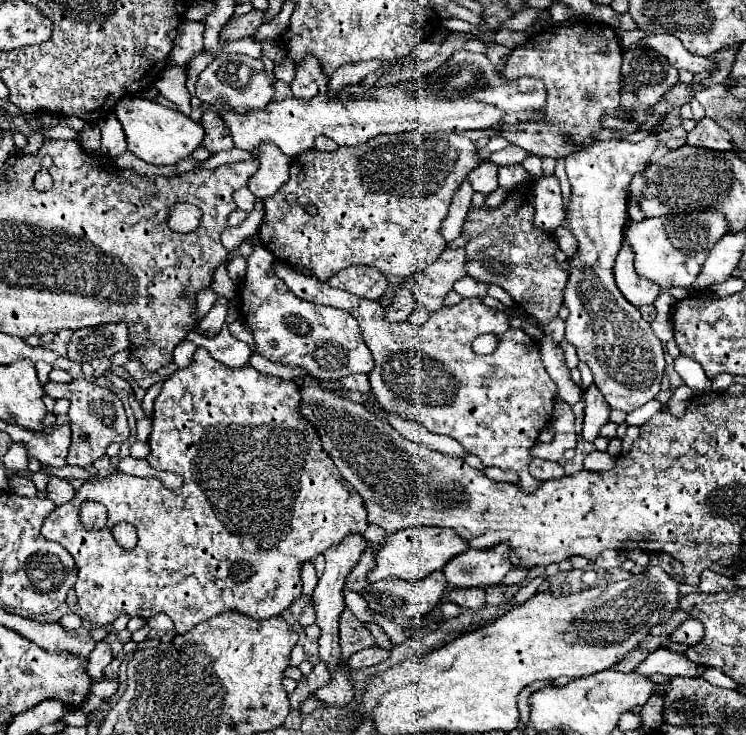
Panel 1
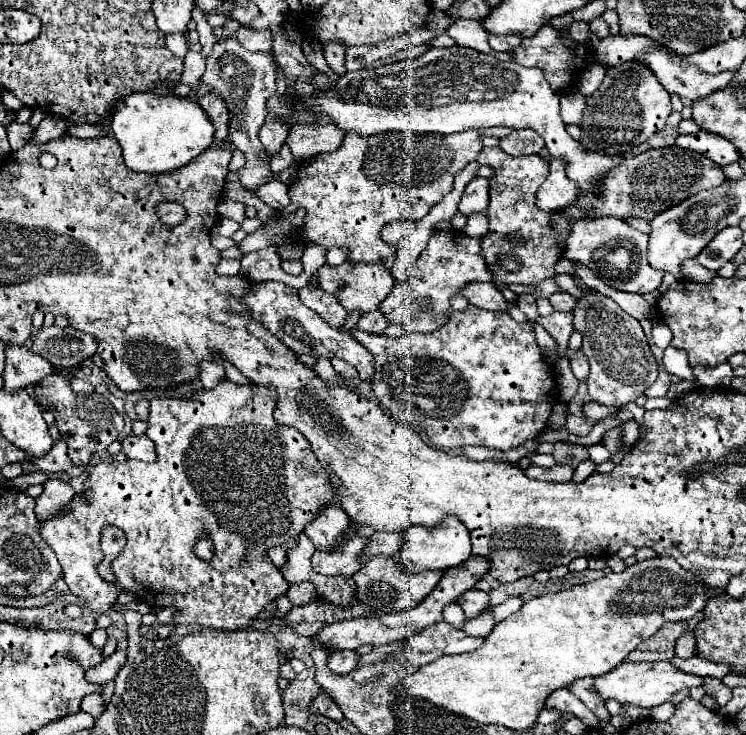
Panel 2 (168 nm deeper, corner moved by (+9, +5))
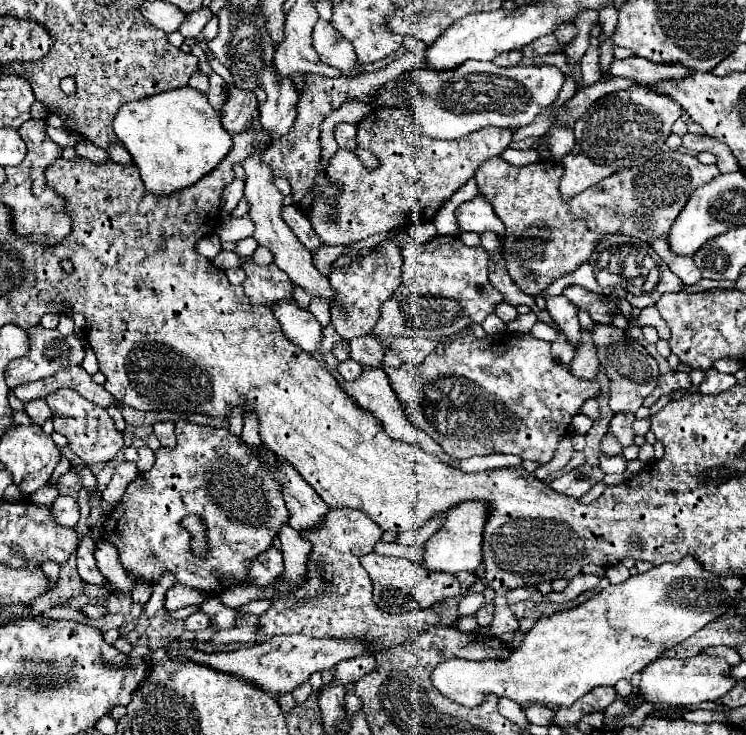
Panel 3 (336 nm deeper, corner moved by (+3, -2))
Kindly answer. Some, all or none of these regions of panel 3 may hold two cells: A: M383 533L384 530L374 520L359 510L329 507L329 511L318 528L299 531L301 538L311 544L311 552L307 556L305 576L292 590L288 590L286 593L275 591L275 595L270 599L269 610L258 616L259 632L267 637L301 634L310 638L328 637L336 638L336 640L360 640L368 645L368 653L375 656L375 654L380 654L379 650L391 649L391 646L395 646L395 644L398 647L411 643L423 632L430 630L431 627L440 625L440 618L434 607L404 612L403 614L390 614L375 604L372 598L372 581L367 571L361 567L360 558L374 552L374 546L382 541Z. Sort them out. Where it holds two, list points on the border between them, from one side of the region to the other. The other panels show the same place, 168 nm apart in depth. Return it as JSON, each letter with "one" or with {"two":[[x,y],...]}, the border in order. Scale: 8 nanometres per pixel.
{"A":"one"}

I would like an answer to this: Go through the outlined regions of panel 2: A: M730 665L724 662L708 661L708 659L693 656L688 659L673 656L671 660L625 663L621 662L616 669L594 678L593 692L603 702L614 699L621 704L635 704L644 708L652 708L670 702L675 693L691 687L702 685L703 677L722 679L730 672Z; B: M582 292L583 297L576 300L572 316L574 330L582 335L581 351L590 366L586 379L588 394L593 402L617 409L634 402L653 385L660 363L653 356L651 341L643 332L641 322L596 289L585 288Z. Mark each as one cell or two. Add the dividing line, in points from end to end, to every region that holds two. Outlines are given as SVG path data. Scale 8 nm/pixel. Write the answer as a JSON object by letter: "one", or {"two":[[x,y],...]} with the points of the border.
{"A":{"two":[[668,662],[685,672],[702,677]]},"B":"one"}

